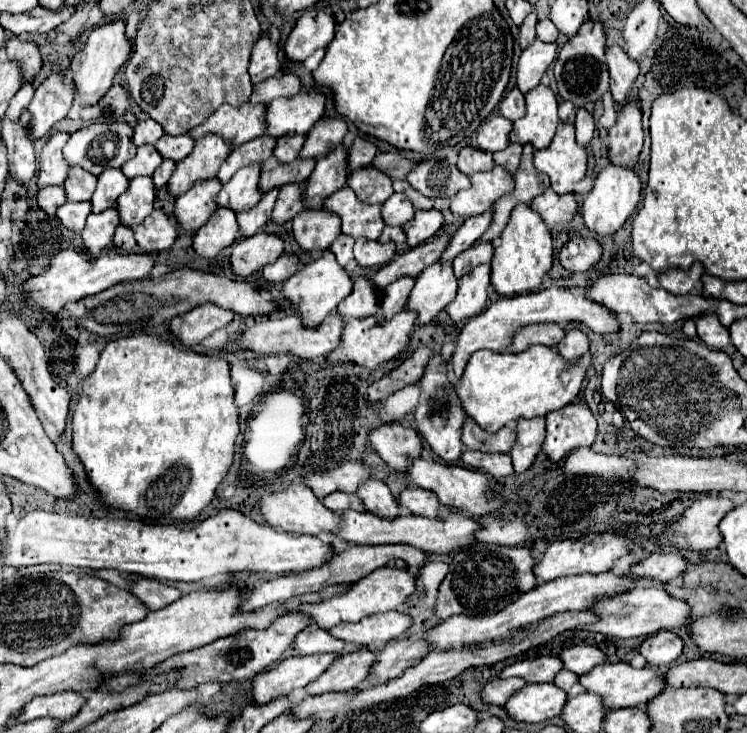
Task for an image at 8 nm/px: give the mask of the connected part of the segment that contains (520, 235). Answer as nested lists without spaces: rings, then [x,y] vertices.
[[[516,205],[512,217],[494,247],[492,285],[500,295],[520,295],[538,291],[544,273],[552,267],[554,245],[552,233],[542,217],[530,205]]]

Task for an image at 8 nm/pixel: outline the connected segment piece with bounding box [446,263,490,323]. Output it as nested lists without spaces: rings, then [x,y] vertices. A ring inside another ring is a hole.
[[[478,265],[468,275],[460,279],[458,295],[456,299],[446,307],[452,321],[464,321],[470,319],[486,307],[488,299],[488,287],[490,287],[490,265]]]

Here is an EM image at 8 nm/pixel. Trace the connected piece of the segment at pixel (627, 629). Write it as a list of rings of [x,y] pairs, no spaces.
[[[644,587],[642,589],[630,589],[630,593],[624,593],[622,597],[610,597],[610,601],[604,601],[602,605],[594,605],[594,611],[600,615],[600,621],[594,625],[586,625],[582,629],[630,639],[630,637],[648,637],[662,629],[686,629],[692,625],[690,605],[682,599],[672,597],[662,587]]]

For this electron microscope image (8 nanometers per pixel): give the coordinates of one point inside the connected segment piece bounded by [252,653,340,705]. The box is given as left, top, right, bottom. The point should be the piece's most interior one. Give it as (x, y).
(293, 673)

